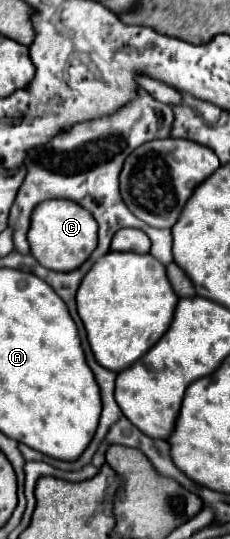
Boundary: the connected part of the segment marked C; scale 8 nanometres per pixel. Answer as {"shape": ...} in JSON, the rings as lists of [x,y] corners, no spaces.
{"shape":[[[54,198],[54,200],[44,200],[40,202],[30,220],[30,230],[28,230],[28,244],[30,244],[30,254],[44,266],[56,272],[68,272],[86,262],[86,258],[92,254],[96,248],[96,230],[98,224],[92,218],[88,210],[84,210],[80,204],[66,200],[66,198]]]}

